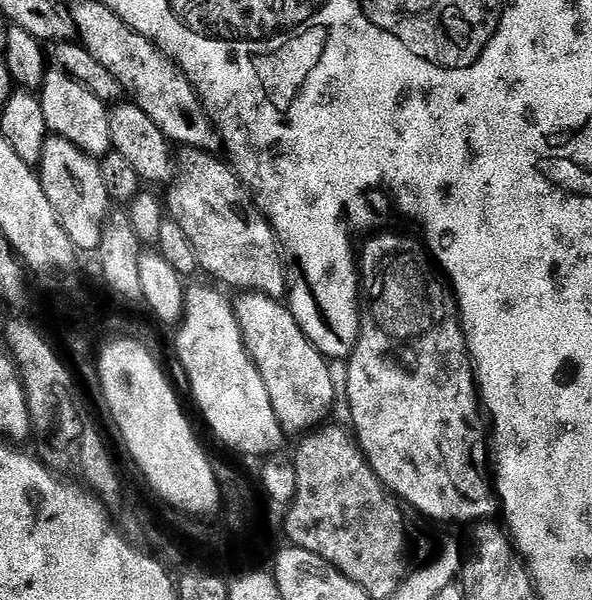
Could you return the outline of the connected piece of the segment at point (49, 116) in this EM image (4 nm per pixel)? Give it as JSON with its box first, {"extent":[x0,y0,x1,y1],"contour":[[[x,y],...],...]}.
{"extent":[39,67,110,158],"contour":[[[53,67],[46,72],[39,90],[43,119],[50,134],[60,135],[75,143],[90,157],[101,158],[110,152],[109,109],[91,90],[64,69]]]}

